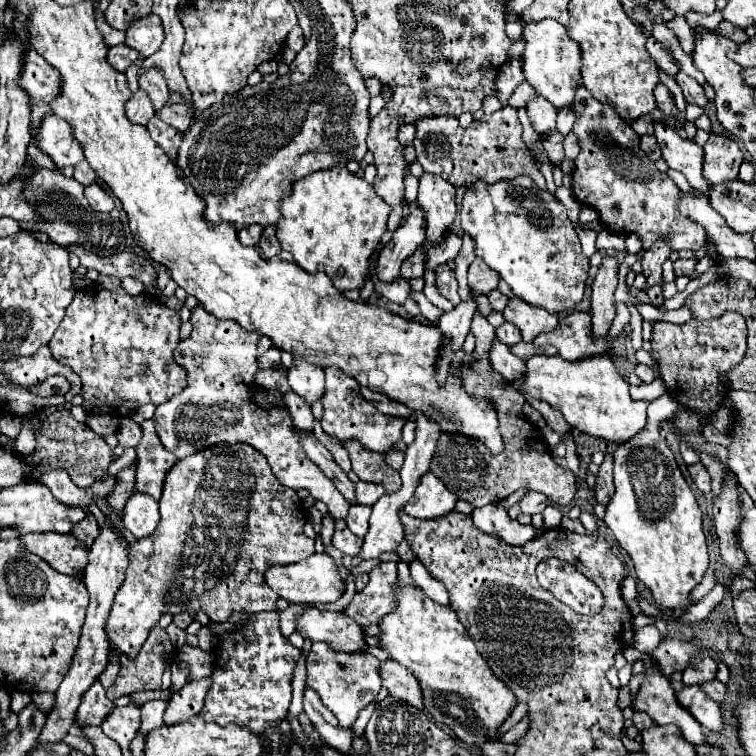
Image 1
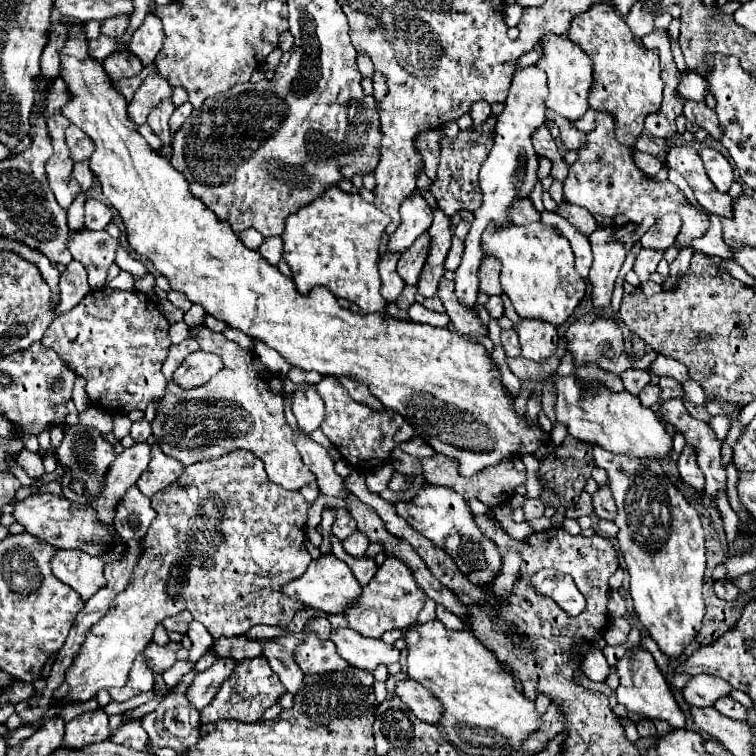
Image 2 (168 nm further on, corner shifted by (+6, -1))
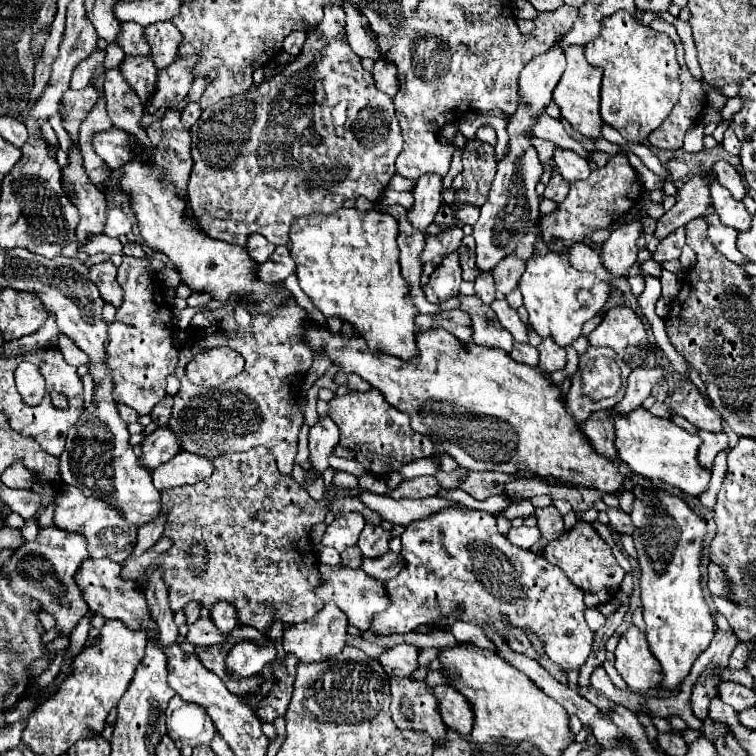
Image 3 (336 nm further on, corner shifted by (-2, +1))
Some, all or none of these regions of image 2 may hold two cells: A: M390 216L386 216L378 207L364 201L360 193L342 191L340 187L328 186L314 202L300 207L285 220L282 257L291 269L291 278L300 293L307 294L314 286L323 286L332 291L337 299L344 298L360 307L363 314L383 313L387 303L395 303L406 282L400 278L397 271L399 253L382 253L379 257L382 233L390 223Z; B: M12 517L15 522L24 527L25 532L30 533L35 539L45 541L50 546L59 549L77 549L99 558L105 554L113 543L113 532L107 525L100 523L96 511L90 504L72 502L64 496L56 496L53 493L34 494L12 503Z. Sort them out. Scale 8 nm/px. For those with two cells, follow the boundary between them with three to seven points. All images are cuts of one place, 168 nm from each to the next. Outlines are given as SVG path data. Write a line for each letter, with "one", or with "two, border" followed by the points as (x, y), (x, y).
A: two, border (379, 257), (377, 267), (380, 293), (387, 302)
B: one

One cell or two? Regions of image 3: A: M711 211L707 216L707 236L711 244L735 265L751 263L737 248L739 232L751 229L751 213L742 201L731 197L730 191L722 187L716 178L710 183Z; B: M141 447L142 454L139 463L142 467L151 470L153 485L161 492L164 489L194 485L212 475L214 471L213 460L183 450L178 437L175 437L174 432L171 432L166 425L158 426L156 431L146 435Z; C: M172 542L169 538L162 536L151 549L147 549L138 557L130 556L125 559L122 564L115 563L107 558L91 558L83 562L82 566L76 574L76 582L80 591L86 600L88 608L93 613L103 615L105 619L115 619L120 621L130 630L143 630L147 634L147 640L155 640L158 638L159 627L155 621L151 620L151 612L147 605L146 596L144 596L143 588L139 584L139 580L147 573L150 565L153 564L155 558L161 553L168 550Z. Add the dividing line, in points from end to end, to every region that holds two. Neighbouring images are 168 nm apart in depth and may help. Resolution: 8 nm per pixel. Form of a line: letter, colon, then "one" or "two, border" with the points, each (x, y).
A: two, border (711, 211), (724, 224), (735, 228), (738, 232)
B: two, border (183, 450), (167, 461), (151, 470)
C: two, border (121, 564), (119, 574), (123, 578), (138, 580)

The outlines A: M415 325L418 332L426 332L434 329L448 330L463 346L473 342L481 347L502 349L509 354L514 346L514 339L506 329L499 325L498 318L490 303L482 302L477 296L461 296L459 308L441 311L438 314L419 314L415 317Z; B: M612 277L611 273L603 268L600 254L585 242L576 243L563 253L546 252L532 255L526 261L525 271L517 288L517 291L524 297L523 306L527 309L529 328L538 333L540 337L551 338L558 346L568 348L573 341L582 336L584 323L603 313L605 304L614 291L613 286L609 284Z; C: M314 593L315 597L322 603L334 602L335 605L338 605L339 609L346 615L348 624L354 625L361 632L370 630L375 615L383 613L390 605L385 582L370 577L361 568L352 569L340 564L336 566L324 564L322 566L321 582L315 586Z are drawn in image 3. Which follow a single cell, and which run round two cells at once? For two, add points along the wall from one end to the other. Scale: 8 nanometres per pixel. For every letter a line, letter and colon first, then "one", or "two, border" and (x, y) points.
A: two, border (459, 308), (470, 316), (472, 331), (470, 335), (472, 341)
B: two, border (566, 251), (568, 261), (577, 270), (592, 272), (600, 279), (608, 282)
C: one

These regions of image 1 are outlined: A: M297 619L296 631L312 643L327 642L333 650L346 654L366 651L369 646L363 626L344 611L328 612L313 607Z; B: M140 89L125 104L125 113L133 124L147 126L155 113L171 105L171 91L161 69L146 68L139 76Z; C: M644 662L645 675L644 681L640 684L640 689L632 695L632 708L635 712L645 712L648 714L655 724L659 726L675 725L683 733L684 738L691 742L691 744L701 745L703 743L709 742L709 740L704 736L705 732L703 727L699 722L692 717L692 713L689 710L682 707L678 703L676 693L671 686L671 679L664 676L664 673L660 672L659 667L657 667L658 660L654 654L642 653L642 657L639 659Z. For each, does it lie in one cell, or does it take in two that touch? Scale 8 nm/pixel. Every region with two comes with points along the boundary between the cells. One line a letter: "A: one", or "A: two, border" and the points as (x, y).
A: one
B: two, border (140, 89), (149, 98), (155, 112)
C: one

